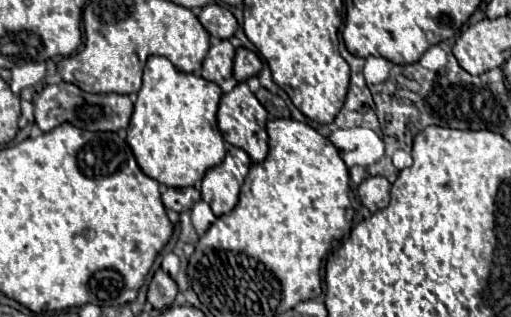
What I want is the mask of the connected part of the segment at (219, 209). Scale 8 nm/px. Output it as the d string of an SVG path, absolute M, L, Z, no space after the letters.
M229 148L219 166L211 168L201 182L201 198L211 206L215 216L227 214L239 200L239 188L252 161L241 148Z

